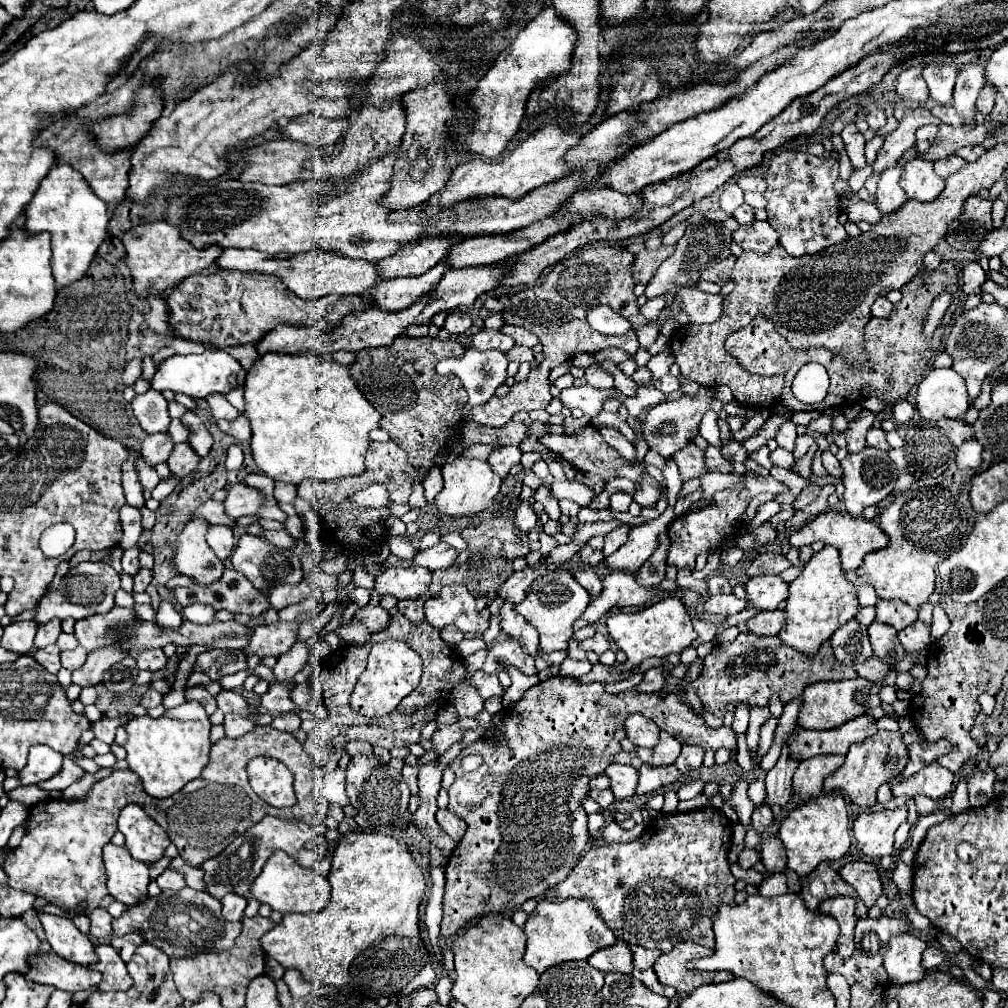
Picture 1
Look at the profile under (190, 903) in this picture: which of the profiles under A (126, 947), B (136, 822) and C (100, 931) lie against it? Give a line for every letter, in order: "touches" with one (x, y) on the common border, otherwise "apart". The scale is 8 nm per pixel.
A: touches (131, 932)
B: apart
C: touches (111, 926)

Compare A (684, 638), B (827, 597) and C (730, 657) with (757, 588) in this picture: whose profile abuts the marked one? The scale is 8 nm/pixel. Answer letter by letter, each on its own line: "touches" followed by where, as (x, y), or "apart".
A: apart
B: touches (787, 592)
C: apart

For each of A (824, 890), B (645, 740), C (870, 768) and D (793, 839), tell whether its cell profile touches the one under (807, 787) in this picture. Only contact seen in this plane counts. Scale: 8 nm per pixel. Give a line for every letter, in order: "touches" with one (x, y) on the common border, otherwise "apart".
A: apart
B: apart
C: touches (832, 773)
D: touches (812, 798)

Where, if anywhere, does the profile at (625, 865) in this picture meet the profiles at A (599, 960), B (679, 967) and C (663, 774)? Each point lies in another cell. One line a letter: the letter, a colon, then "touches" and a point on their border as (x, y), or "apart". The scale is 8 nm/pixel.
A: touches (623, 941)
B: touches (689, 941)
C: apart

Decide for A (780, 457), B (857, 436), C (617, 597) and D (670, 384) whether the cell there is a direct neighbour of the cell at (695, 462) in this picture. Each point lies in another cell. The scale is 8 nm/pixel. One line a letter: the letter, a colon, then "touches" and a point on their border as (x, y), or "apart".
A: apart
B: apart
C: apart
D: apart

